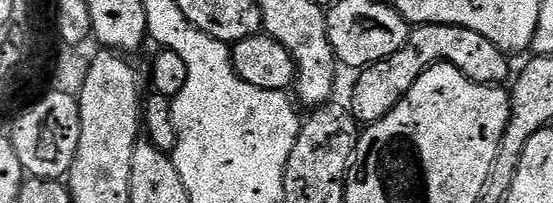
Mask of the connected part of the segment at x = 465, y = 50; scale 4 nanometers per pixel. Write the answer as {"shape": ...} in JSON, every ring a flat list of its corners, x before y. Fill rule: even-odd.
{"shape":[[425,23,412,30,405,45,401,45,401,49,393,53,393,57,385,57,358,72,359,80,356,81,355,88,351,91,349,110,356,123,360,125,370,125,381,121,381,117,385,117,402,101,405,93,413,89,417,77,421,77,421,73,432,63,453,65,474,83,503,85,508,82,512,74,507,62,509,62,507,52,497,49,497,45,493,45,493,41,487,40,486,37,481,37,481,33,473,33,473,29]]}

